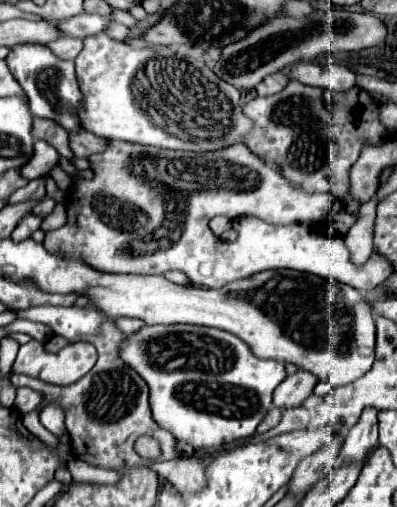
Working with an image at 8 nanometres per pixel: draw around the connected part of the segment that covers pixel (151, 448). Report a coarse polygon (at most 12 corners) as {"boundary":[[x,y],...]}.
{"boundary":[[144,436],[136,442],[136,452],[148,460],[160,456],[154,438]]}

